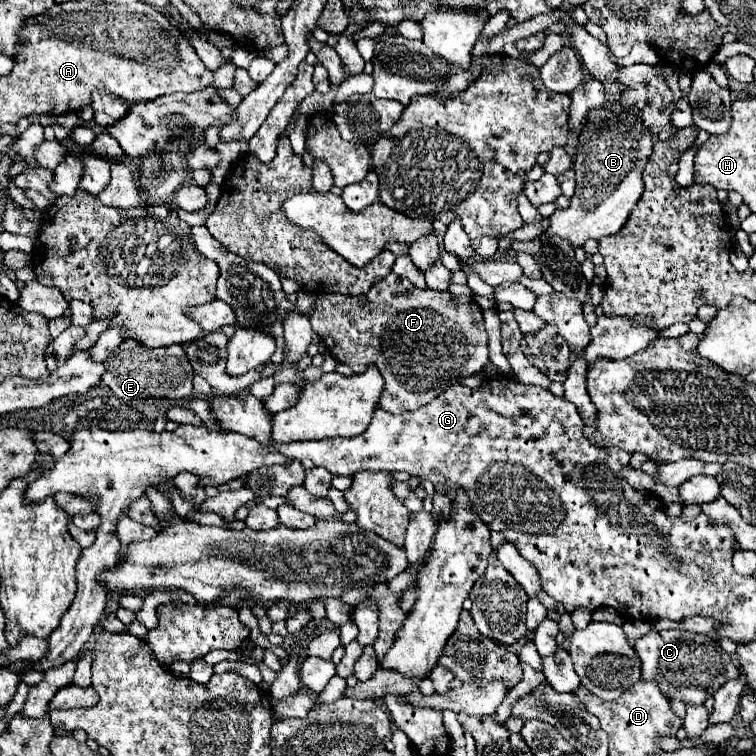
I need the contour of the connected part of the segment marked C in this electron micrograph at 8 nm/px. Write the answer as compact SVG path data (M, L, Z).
M653 630L635 644L637 656L643 664L643 680L655 680L667 698L683 700L685 704L703 704L719 686L739 676L733 658L723 652L719 642L705 634L691 634L685 630Z

